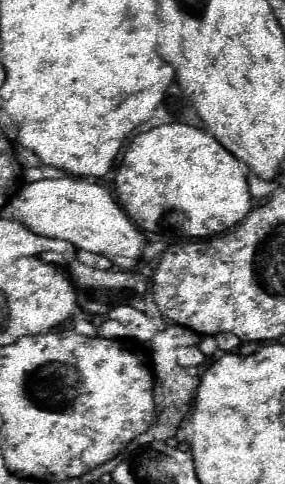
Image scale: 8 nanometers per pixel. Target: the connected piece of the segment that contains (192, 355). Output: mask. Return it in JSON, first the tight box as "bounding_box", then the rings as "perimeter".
{"bounding_box":[179,346,205,368],"perimeter":[[[185,346],[185,348],[179,348],[179,364],[183,368],[189,368],[189,366],[197,366],[205,360],[205,356],[195,348],[195,346]]]}

